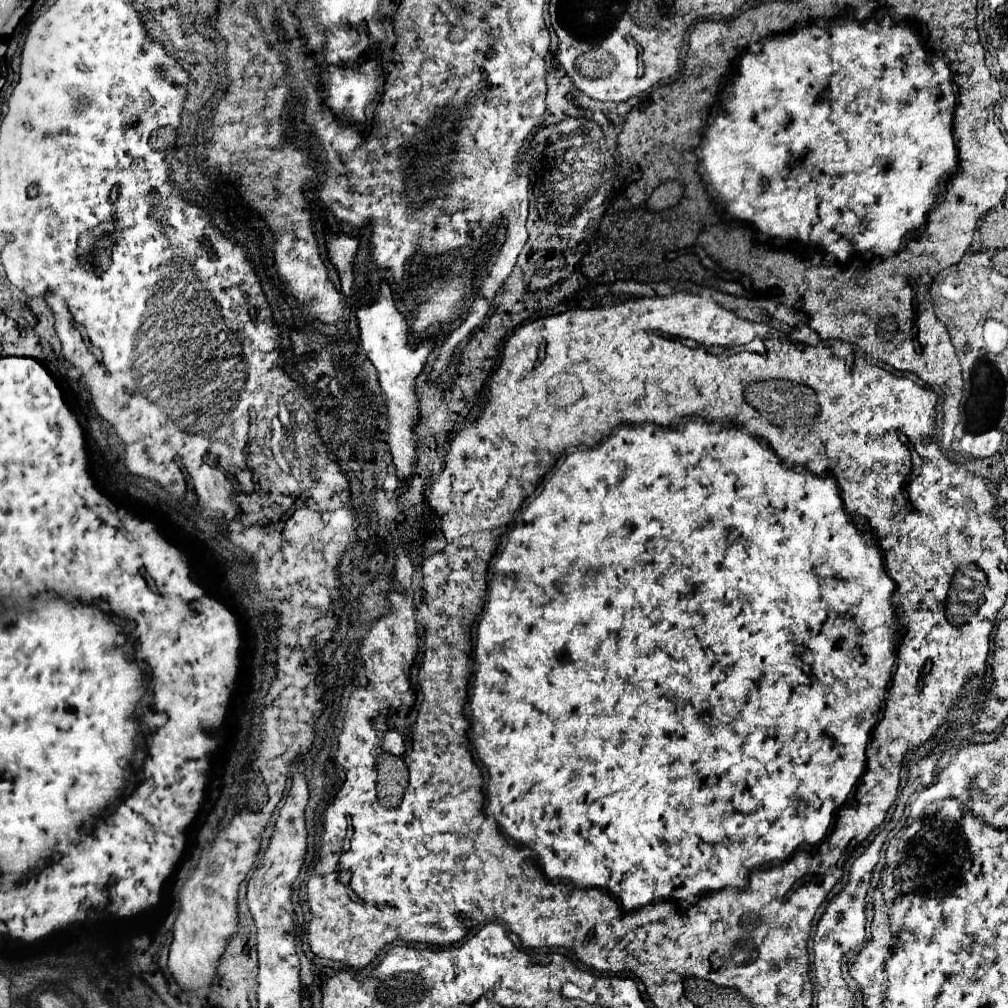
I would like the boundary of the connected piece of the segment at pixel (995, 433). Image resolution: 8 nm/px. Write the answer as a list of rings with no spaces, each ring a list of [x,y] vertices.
[[[993,427],[993,429],[983,431],[983,433],[965,433],[963,439],[961,439],[961,445],[963,445],[965,439],[969,441],[969,445],[963,447],[963,449],[967,449],[973,457],[983,459],[983,457],[995,455],[999,451],[999,445],[1001,445],[1001,439],[1003,439],[1003,431]]]

